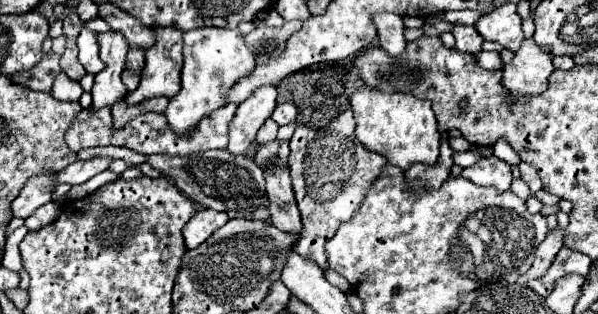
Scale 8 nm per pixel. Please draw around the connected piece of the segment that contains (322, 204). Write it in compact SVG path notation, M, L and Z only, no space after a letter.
M348 109L334 121L330 121L330 127L320 131L298 125L294 137L290 139L288 167L294 183L298 209L302 215L302 237L294 249L298 251L298 255L314 259L314 263L318 263L322 271L328 269L324 243L334 237L334 233L344 221L354 217L372 181L378 179L382 167L386 165L386 159L382 155L368 151L356 139L354 129L356 123L352 117L352 109Z

